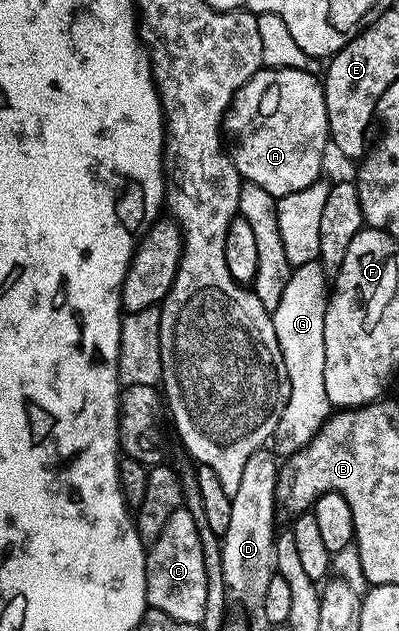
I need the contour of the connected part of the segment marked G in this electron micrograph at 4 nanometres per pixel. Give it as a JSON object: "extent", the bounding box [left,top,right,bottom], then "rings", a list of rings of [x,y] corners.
{"extent":[271,260,329,456],"rings":[[[317,260],[301,264],[292,269],[285,292],[281,292],[281,302],[271,315],[289,380],[287,403],[273,435],[273,450],[279,456],[296,454],[302,446],[307,446],[329,417],[325,392],[325,312],[328,297],[329,275],[323,271],[323,265]]]}

